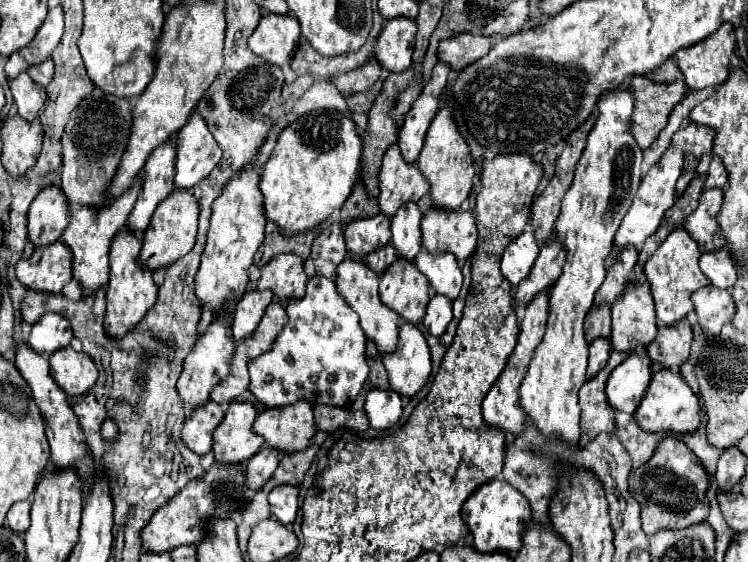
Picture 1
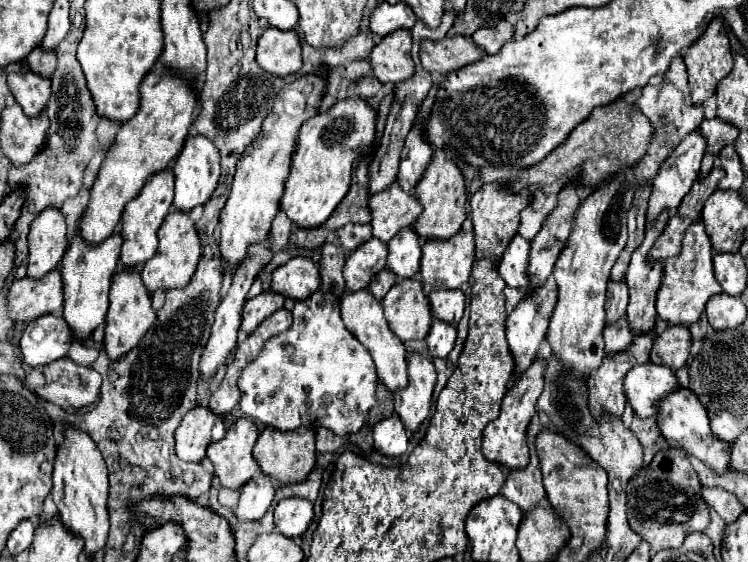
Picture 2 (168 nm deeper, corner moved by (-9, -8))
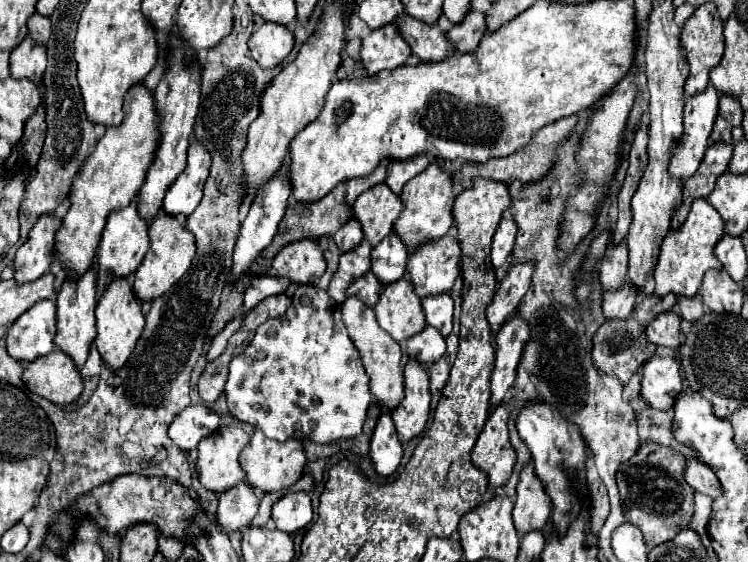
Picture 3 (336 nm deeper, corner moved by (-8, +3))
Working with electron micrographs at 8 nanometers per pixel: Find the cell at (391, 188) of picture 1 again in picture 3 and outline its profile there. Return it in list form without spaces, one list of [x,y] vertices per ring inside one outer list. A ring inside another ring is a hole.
[[[379,183],[361,193],[353,205],[353,219],[361,223],[363,235],[371,247],[393,231],[393,223],[399,217],[403,203],[399,195],[391,193],[385,183]]]

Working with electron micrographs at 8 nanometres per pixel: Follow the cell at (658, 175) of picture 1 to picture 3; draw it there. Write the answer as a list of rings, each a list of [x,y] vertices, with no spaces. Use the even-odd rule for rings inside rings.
[[[709,85],[703,93],[687,97],[683,115],[685,133],[671,159],[669,165],[671,175],[685,181],[699,169],[703,155],[709,147],[709,135],[717,119],[717,111],[719,111],[719,93],[713,85]]]

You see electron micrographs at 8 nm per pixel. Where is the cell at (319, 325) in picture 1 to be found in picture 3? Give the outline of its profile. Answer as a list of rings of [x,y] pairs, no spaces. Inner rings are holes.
[[[299,285],[287,313],[259,325],[249,347],[229,363],[225,397],[229,413],[235,419],[263,431],[265,437],[279,443],[287,439],[311,439],[313,443],[353,439],[361,433],[373,399],[359,353],[341,321],[341,307],[327,297],[327,291],[315,285]]]

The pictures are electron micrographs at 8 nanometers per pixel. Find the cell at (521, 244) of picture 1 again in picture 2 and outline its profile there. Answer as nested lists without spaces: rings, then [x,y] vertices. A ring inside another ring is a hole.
[[[516,236],[502,254],[498,272],[508,286],[526,288],[530,284],[528,262],[530,262],[530,242],[524,240],[522,236]]]

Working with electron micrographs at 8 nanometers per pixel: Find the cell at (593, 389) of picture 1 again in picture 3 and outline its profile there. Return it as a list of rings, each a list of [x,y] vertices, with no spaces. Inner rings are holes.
[[[645,295],[639,299],[639,303],[635,305],[631,317],[627,319],[613,319],[613,321],[605,321],[595,337],[593,337],[593,365],[603,371],[603,373],[611,373],[615,377],[619,377],[619,381],[623,385],[627,385],[627,381],[631,379],[631,375],[655,355],[655,345],[651,345],[645,337],[645,327],[651,321],[651,311],[653,307],[661,301],[661,297],[657,295]]]

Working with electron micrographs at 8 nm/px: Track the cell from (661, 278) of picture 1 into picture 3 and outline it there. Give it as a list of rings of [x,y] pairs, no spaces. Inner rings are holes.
[[[695,199],[687,221],[679,229],[673,229],[663,237],[657,265],[653,269],[653,277],[657,283],[655,293],[659,297],[665,297],[667,293],[675,293],[679,297],[693,297],[701,287],[705,271],[721,267],[721,261],[713,255],[713,247],[723,237],[723,233],[725,223],[721,215],[707,203],[707,199]]]

